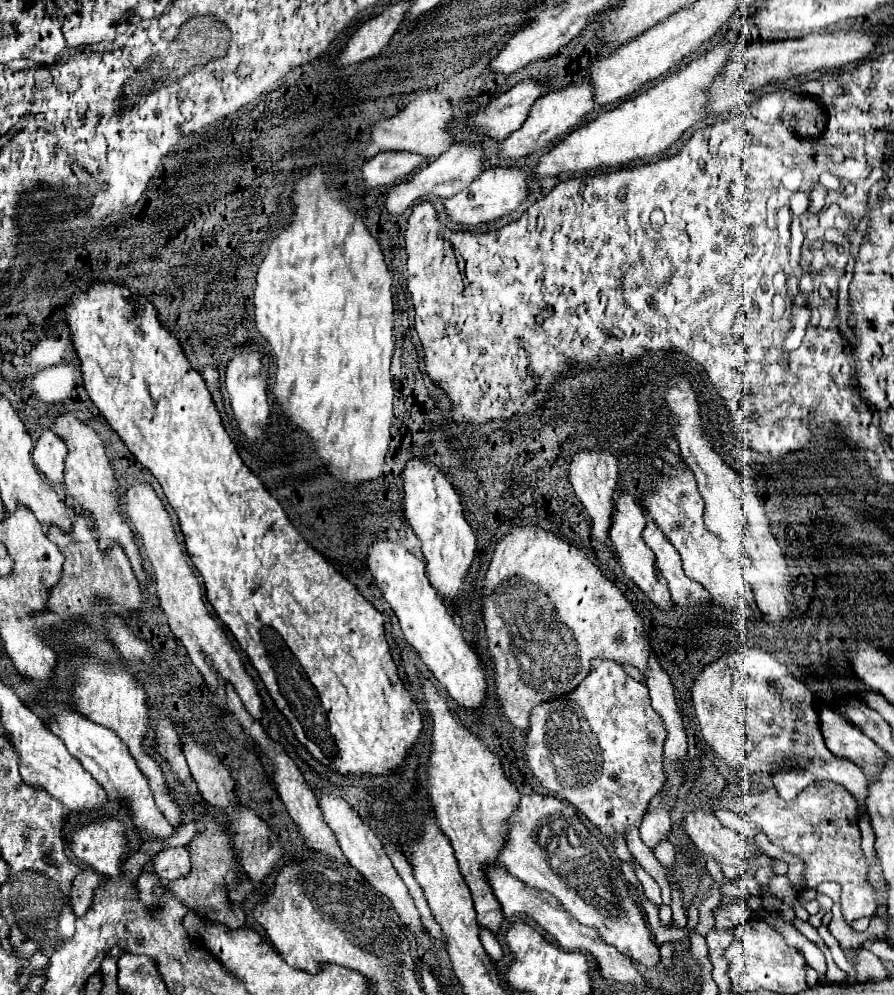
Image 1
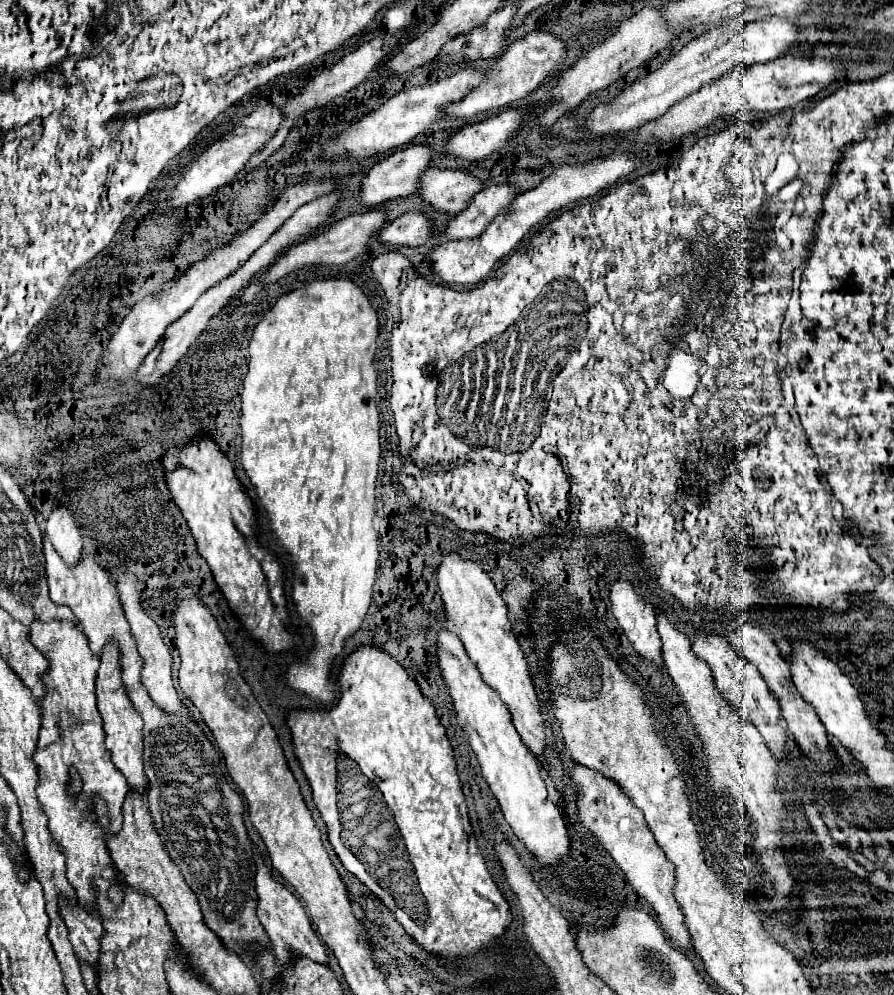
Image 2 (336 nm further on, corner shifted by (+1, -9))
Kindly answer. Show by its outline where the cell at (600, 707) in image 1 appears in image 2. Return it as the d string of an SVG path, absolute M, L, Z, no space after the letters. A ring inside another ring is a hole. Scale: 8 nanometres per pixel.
M575 764L569 772L579 796L577 796L577 814L585 828L593 832L593 836L605 846L605 850L613 856L617 866L625 872L629 884L633 890L643 896L653 910L659 916L661 926L669 934L669 940L675 948L687 948L691 950L691 938L687 938L687 930L683 930L683 912L679 910L671 888L673 888L673 866L667 862L663 850L659 850L651 830L645 824L645 818L639 808L633 806L633 802L623 794L623 790L611 782L609 778L603 778L597 770L591 770L587 766Z

